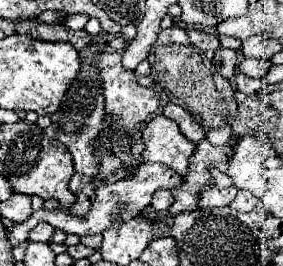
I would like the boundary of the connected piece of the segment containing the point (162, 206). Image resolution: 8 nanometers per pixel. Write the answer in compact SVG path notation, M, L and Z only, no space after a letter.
M163 190L163 192L155 192L155 196L151 200L151 206L155 210L167 210L173 202L175 202L175 198L173 198L171 190Z

